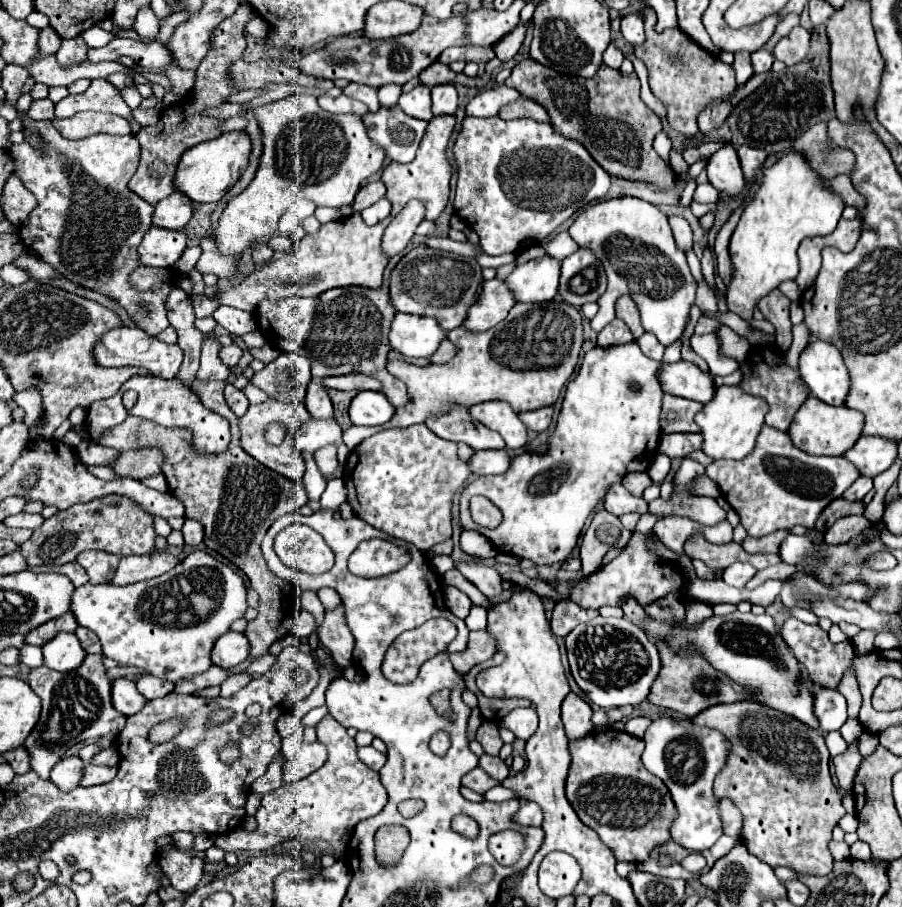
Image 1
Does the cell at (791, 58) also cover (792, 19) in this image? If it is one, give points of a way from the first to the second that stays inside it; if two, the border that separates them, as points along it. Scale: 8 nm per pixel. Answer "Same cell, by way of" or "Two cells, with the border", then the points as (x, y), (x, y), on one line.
Two cells, with the border (773, 53), (775, 44), (783, 36), (787, 36), (795, 26), (800, 25)

